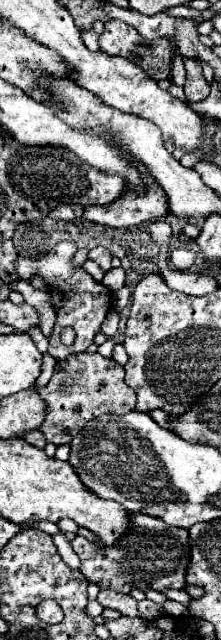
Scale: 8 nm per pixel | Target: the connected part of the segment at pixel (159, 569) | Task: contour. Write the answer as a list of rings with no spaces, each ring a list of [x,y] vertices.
[[[130,515],[130,527],[122,535],[120,543],[106,547],[102,541],[94,543],[84,537],[72,541],[74,553],[80,557],[80,571],[86,581],[96,583],[100,589],[110,587],[112,591],[130,595],[134,587],[146,591],[148,587],[162,593],[166,589],[186,589],[186,569],[190,563],[190,539],[188,531],[172,527],[158,517]]]

